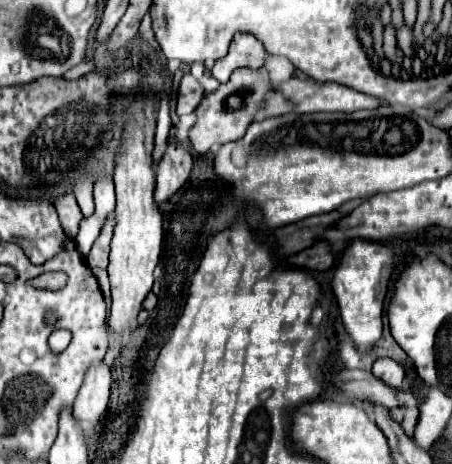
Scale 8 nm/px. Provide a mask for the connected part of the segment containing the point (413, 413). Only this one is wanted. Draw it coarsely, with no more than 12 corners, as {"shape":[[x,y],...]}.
{"shape":[[399,406],[393,416],[405,426],[407,434],[413,434],[419,408]]}

